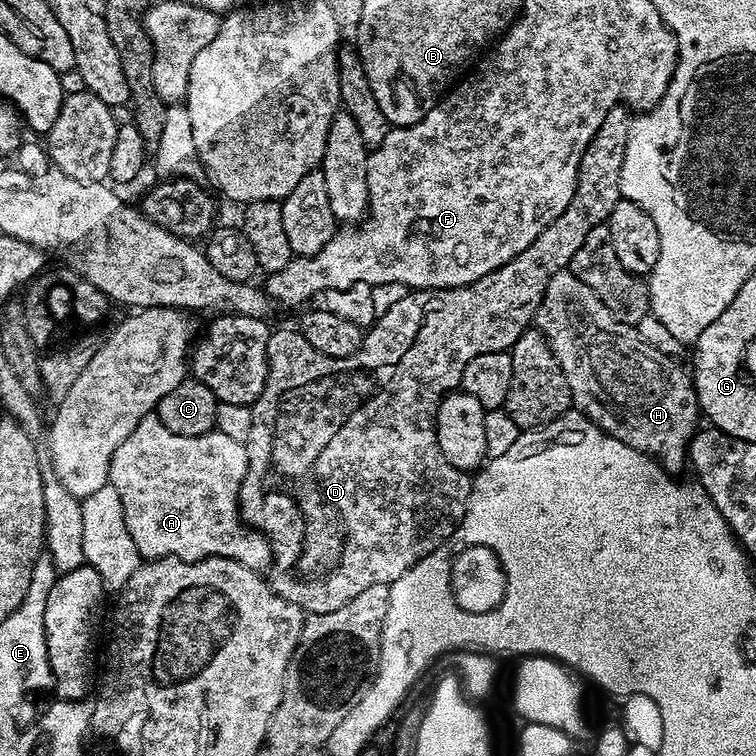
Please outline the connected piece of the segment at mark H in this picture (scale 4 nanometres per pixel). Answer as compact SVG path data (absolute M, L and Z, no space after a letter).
M571 270L550 278L550 286L546 286L546 294L542 294L542 302L536 311L534 327L544 335L566 374L575 411L594 422L607 436L618 438L618 442L626 442L626 446L657 460L667 472L680 474L686 468L688 445L698 431L696 419L701 419L702 413L693 377L689 369L687 372L679 364L679 359L650 346L633 325L618 322L618 318L606 310L606 302L602 302L602 298L598 298L598 294L594 294L594 290Z

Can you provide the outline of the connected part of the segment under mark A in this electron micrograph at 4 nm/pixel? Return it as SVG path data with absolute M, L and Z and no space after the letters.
M155 414L143 416L138 422L138 426L134 426L130 438L126 438L126 442L122 442L122 446L118 446L118 450L114 450L114 458L110 462L110 474L108 475L108 483L112 484L113 488L117 490L122 500L122 512L125 514L126 528L130 532L130 537L134 540L141 558L150 561L161 560L164 556L177 556L180 560L193 561L204 560L207 556L221 556L222 558L242 562L242 566L263 573L272 563L272 547L268 545L268 540L263 532L249 528L240 517L240 487L246 478L247 465L248 450L246 445L242 442L234 442L234 438L230 438L227 434L215 430L197 436L174 434L174 430L166 430L166 426L162 426L162 422Z

